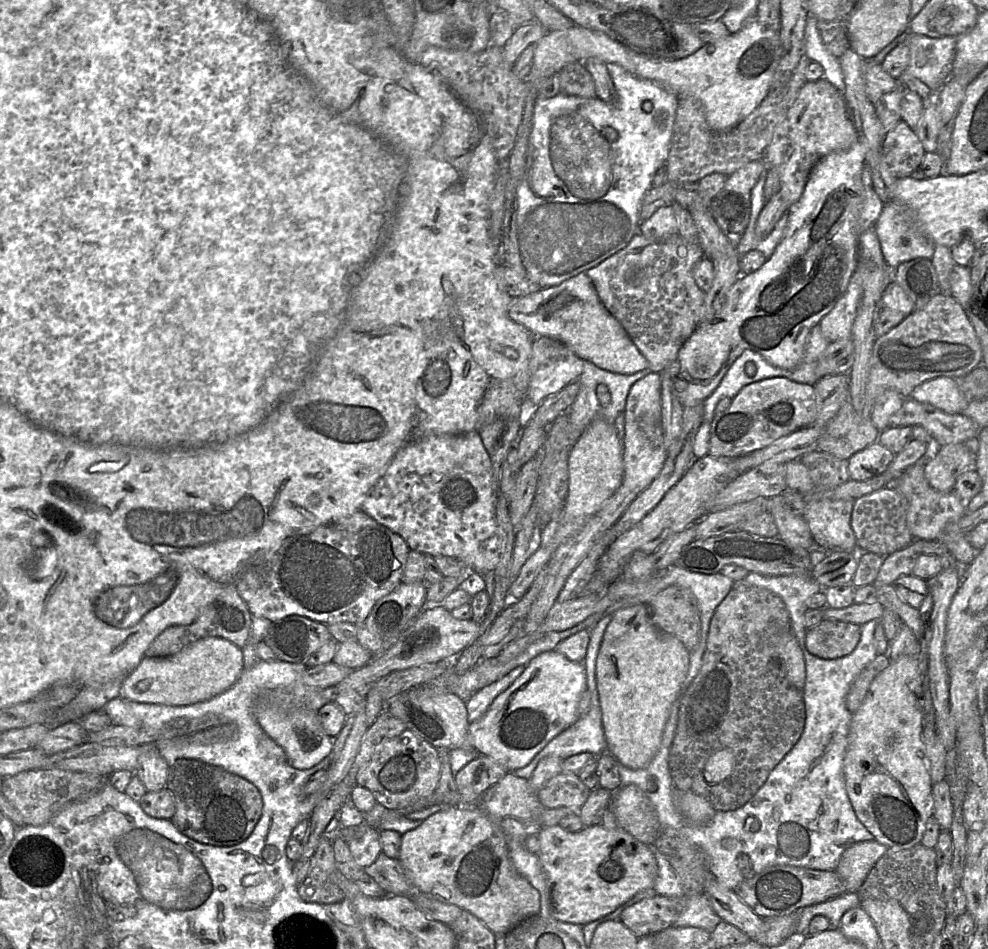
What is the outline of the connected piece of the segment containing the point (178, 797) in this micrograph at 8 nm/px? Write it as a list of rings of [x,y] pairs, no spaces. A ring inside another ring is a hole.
[[[180,759],[169,767],[166,788],[175,801],[171,821],[184,835],[203,844],[237,845],[250,836],[262,815],[262,796],[253,783],[198,760]]]

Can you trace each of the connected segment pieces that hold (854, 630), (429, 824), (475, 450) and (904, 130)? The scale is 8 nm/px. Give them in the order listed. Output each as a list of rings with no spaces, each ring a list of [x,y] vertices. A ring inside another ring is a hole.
[[[824,619],[807,629],[807,650],[822,659],[836,659],[850,654],[860,639],[861,625],[836,619]]]
[[[460,804],[458,806],[446,807],[422,821],[417,828],[403,834],[403,836],[401,836],[401,846],[398,861],[405,868],[416,891],[428,894],[445,904],[454,904],[463,910],[469,911],[480,921],[482,921],[493,933],[507,933],[523,920],[539,914],[539,892],[512,865],[509,856],[507,840],[500,825],[476,805]]]
[[[480,433],[429,436],[400,448],[361,510],[399,534],[411,550],[461,560],[473,571],[494,571],[500,560],[495,488]]]
[[[903,120],[889,130],[882,144],[882,158],[896,179],[909,177],[919,168],[925,154],[913,129]]]

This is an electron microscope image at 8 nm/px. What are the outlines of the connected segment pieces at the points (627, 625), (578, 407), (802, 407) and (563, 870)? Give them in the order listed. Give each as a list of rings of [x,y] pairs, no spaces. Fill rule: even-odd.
[[[635,604],[632,606],[620,608],[612,614],[612,619],[605,629],[599,652],[596,659],[596,687],[599,695],[599,703],[602,712],[602,726],[606,739],[606,749],[615,757],[615,759],[624,766],[631,769],[646,768],[655,754],[659,750],[665,724],[669,717],[672,705],[679,701],[679,697],[683,690],[683,682],[689,669],[689,651],[683,643],[675,636],[658,629],[651,620],[650,610],[647,604]]]
[[[585,361],[583,371],[577,379],[580,382],[580,391],[568,409],[571,447],[574,446],[593,420],[600,418],[614,424],[617,416],[625,410],[632,385],[645,376],[646,369],[634,374],[618,374],[609,371],[604,372],[603,369],[593,363]]]
[[[783,377],[764,379],[743,387],[730,406],[715,414],[710,423],[709,456],[738,457],[770,445],[812,425],[819,410],[813,385]]]
[[[556,824],[543,827],[538,839],[540,847],[537,856],[547,877],[550,912],[556,920],[584,926],[615,911],[636,893],[654,886],[658,873],[654,852],[649,845],[619,826],[609,829],[597,824],[578,832],[569,832]]]

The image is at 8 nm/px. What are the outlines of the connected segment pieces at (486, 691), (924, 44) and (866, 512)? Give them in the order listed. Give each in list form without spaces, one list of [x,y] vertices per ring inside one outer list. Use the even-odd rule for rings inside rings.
[[[526,665],[517,666],[499,680],[474,693],[465,701],[469,724],[484,715],[494,699],[515,681],[524,671]]]
[[[909,34],[905,43],[910,60],[904,76],[921,80],[933,94],[937,93],[953,73],[957,37],[930,38]]]
[[[883,487],[854,500],[850,525],[864,552],[887,556],[909,546],[916,538],[906,523],[907,501],[892,487]]]

